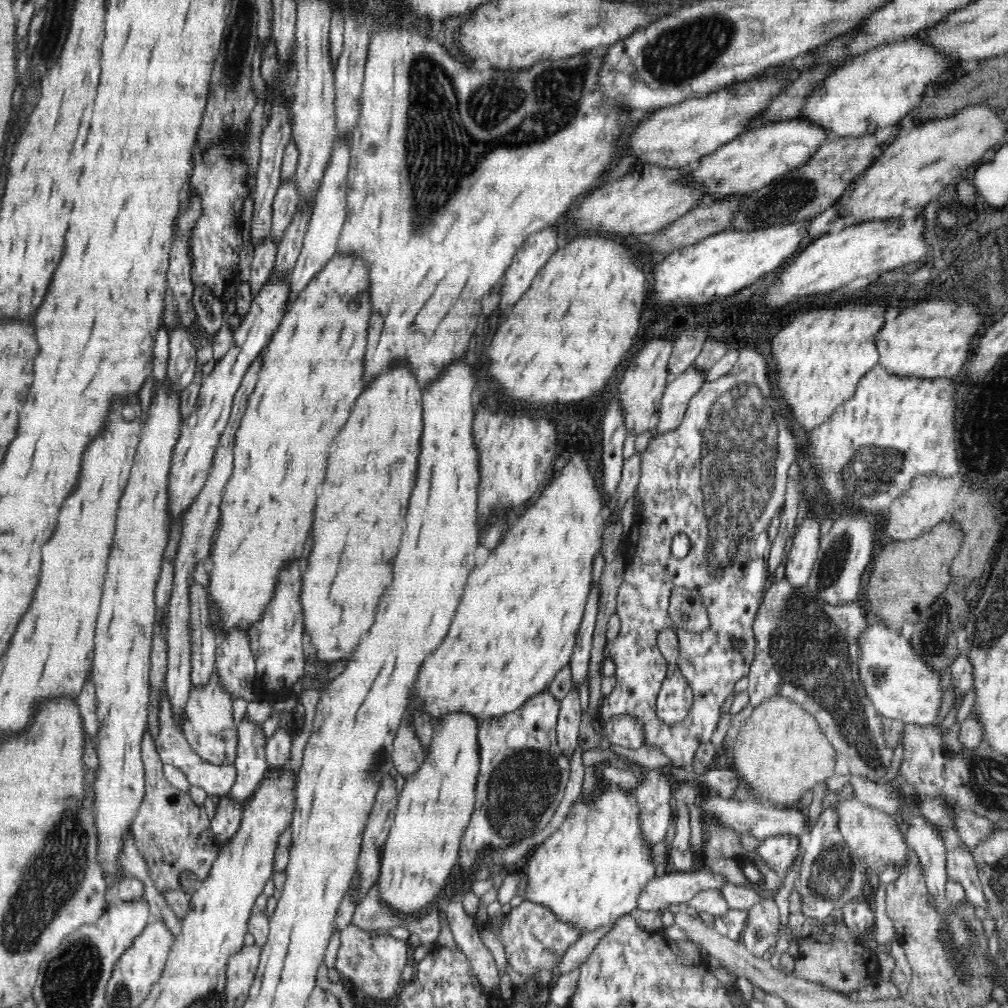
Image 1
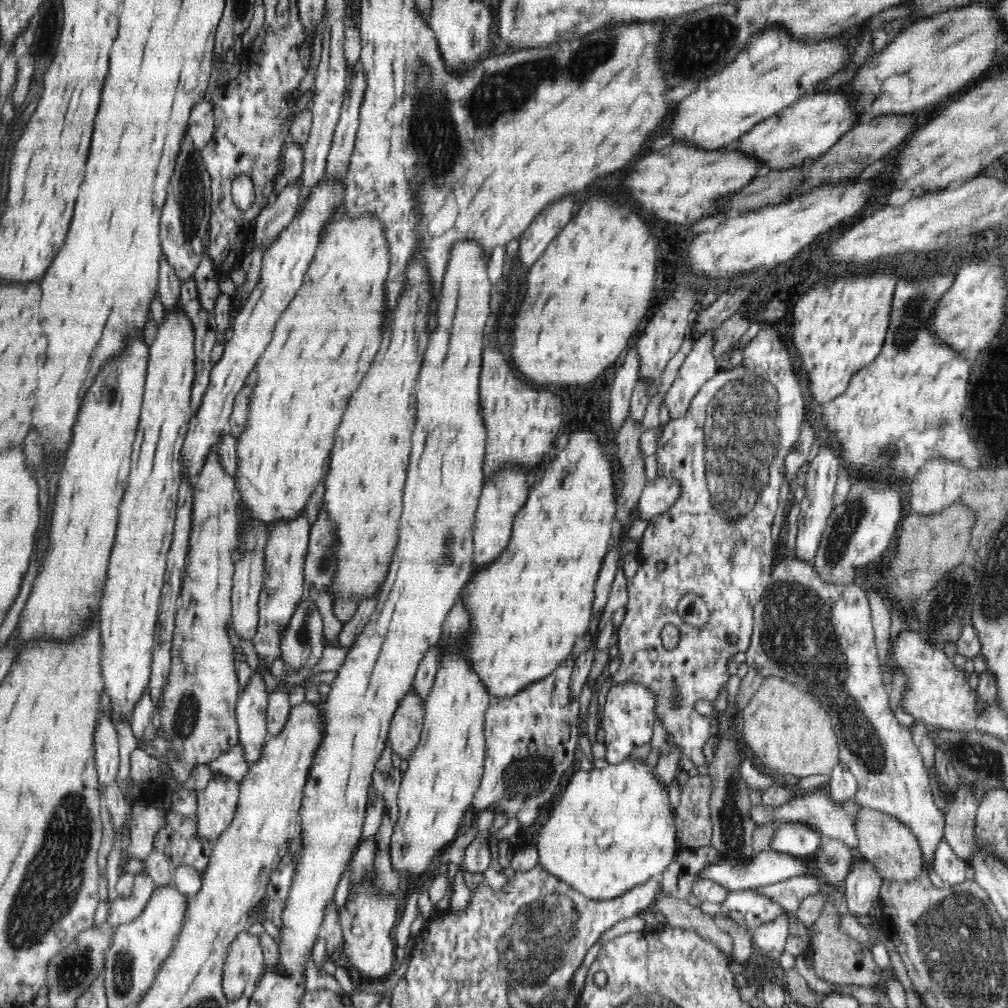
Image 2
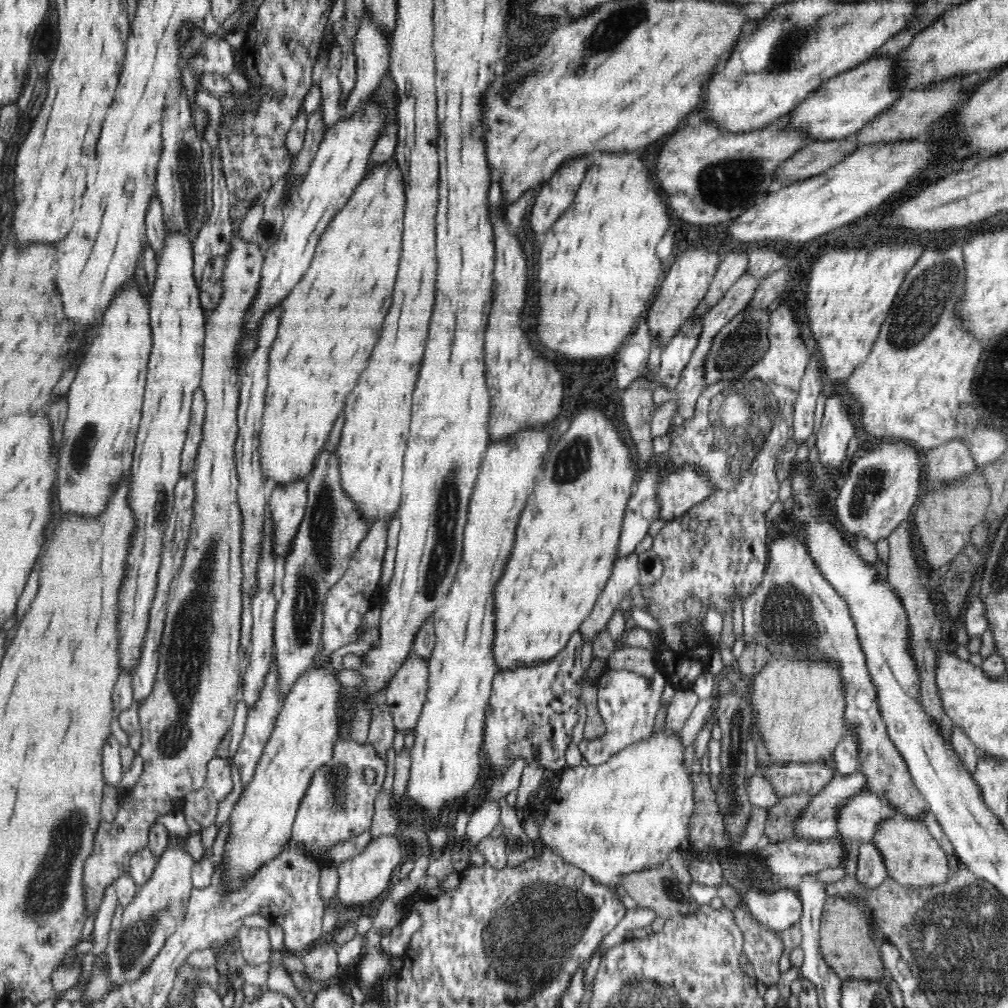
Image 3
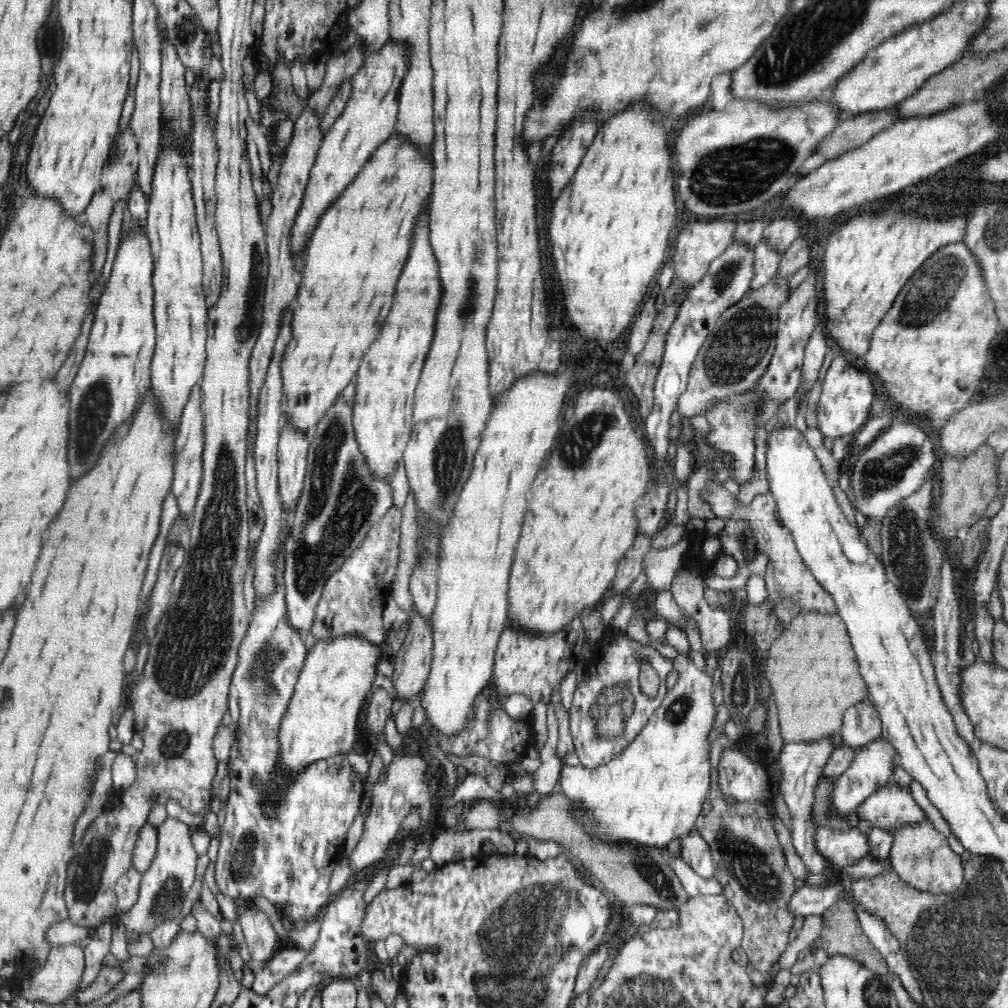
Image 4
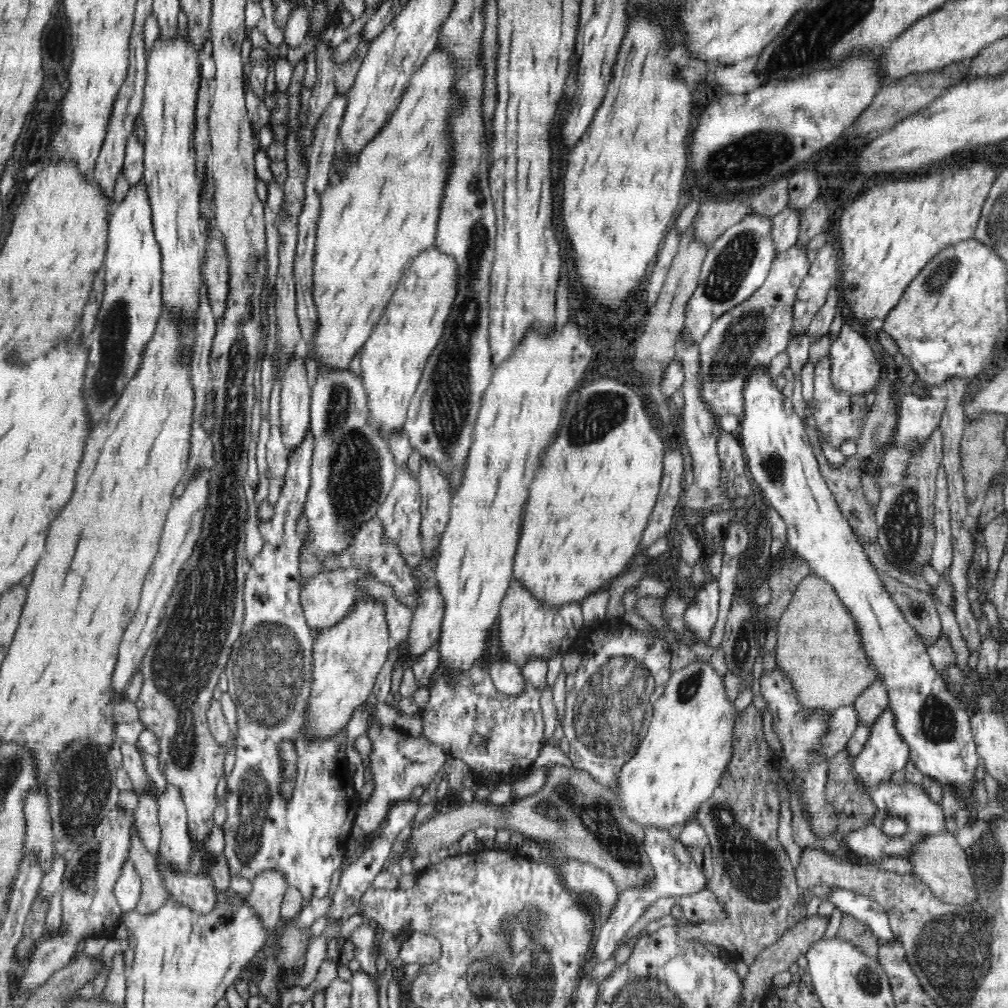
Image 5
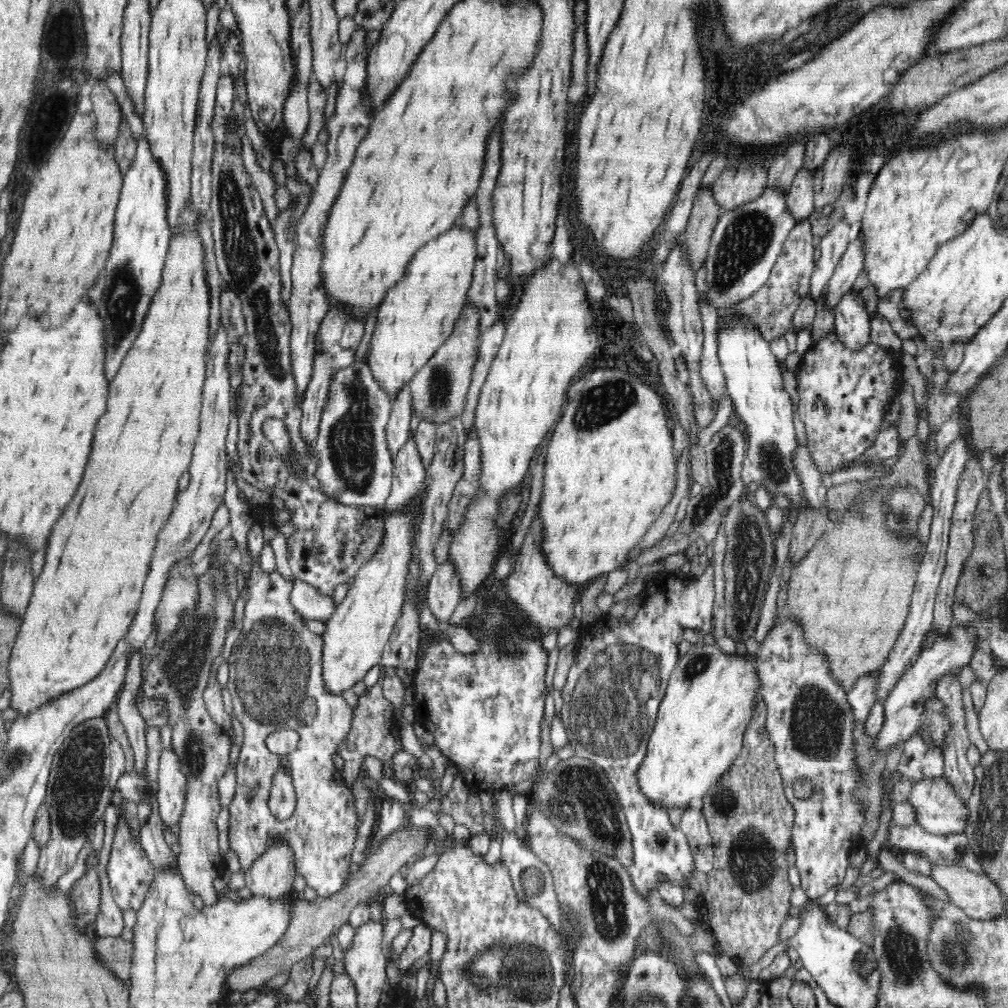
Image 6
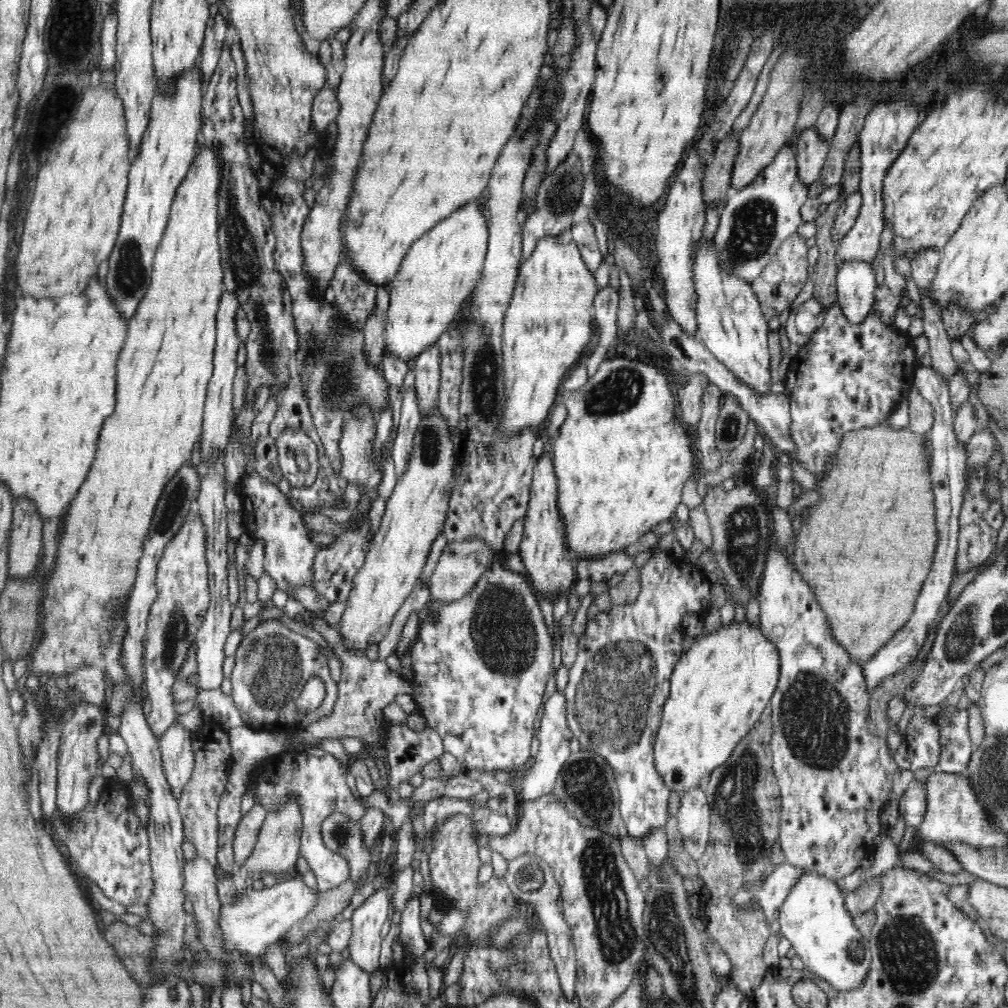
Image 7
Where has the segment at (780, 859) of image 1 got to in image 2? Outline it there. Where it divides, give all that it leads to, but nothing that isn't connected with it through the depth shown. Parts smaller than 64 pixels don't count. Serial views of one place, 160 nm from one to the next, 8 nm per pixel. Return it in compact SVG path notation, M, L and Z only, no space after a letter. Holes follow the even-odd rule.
M800 822L780 823L770 848L794 857L811 858L820 848L821 834Z

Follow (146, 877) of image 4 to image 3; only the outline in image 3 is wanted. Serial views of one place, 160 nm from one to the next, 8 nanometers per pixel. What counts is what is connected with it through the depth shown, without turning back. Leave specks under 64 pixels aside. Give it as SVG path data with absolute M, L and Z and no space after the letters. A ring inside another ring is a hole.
M170 842L157 858L151 879L139 888L132 902L123 907L121 927L110 931L106 948L110 966L110 991L120 988L123 983L142 978L166 939L184 920L193 889L190 872L194 863L194 858L182 843Z

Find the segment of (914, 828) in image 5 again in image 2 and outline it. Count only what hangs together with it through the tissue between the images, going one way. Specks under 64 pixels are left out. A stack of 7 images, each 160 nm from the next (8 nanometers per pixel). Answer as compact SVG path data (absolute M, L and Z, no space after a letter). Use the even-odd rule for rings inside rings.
M826 790L814 791L809 795L796 797L790 800L788 804L780 804L779 806L765 806L765 804L755 805L750 810L750 817L754 819L754 823L760 825L778 825L780 823L800 822L810 825L812 829L816 829L818 833L825 837L835 838L843 842L848 848L856 851L858 839L856 839L856 812L861 806L850 799L843 803L834 803L830 799L830 795Z

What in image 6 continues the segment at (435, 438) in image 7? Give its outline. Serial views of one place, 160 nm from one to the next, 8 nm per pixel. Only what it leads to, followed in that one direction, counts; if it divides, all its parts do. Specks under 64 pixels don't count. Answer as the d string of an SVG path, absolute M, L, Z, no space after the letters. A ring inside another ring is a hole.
M400 510L398 514L384 513L383 541L376 554L360 567L356 576L350 582L350 588L341 603L335 606L335 611L325 623L326 630L322 635L322 679L324 679L324 690L331 695L340 695L343 690L354 686L355 682L364 678L370 668L381 662L384 647L392 632L396 621L400 618L404 598L404 586L408 576L408 566L416 553L414 542L416 542L415 520L411 510Z

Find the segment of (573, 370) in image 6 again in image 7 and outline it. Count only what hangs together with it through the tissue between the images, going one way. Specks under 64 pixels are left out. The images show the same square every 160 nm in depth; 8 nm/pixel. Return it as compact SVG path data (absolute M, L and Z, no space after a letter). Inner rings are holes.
M546 235L537 240L536 246L532 251L532 254L528 258L523 260L523 263L519 265L519 275L515 282L515 288L513 291L513 296L510 300L510 304L507 308L502 330L502 363L504 363L504 384L506 384L506 406L504 406L504 418L500 422L500 431L502 431L502 437L504 439L511 439L515 437L524 427L530 427L534 430L546 420L550 408L555 406L557 392L560 389L561 381L568 374L572 365L578 362L580 354L585 354L584 349L588 346L591 339L591 344L593 342L593 337L597 336L596 326L594 326L593 316L591 313L591 308L593 305L594 297L597 294L596 279L592 271L586 267L584 259L580 254L580 249L576 245L576 241L572 239L568 244L562 244L560 237L558 235L550 236Z

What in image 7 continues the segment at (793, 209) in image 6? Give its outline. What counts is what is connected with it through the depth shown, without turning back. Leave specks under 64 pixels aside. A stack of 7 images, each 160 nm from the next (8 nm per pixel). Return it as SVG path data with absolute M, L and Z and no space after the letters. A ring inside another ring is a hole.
M815 124L809 129L804 129L799 137L796 150L798 179L809 186L820 178L830 146L827 140L818 135Z

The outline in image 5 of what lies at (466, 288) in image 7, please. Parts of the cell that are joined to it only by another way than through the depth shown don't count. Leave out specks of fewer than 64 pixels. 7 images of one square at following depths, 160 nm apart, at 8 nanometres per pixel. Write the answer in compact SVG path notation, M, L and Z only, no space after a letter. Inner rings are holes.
M435 247L426 248L420 252L412 261L412 264L405 270L402 278L398 282L397 290L390 297L390 302L386 305L380 322L372 330L368 342L364 344L364 350L361 352L361 375L362 384L366 389L368 397L368 409L370 409L370 418L368 423L382 433L386 440L389 440L389 433L404 429L404 423L407 419L407 410L412 400L412 395L420 382L425 364L438 346L440 338L446 326L446 320L450 316L452 304L458 291L458 263L456 259L450 256L441 256Z

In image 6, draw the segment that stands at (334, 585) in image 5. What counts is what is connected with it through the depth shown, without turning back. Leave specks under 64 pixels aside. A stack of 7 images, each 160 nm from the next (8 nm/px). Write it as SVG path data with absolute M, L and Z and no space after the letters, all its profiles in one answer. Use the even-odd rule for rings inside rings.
M295 579L289 599L290 604L301 616L326 623L335 611L332 593L320 594L318 589L310 586L307 582Z

